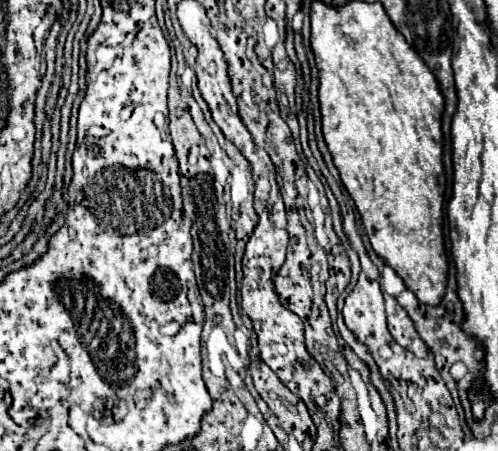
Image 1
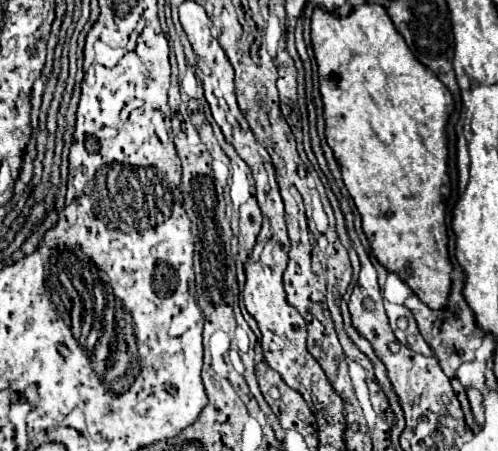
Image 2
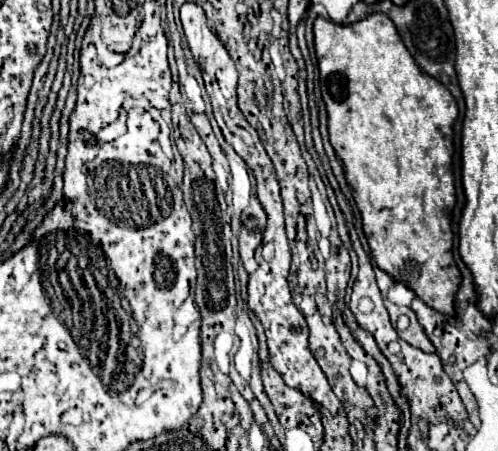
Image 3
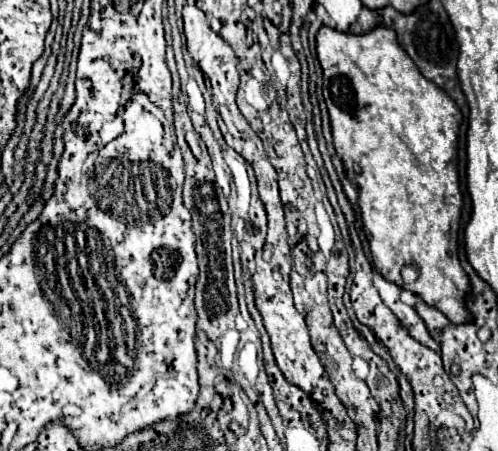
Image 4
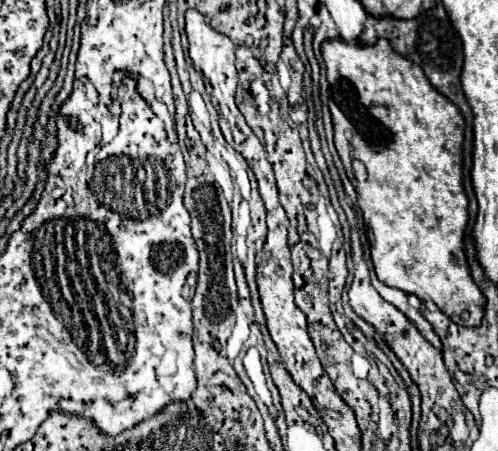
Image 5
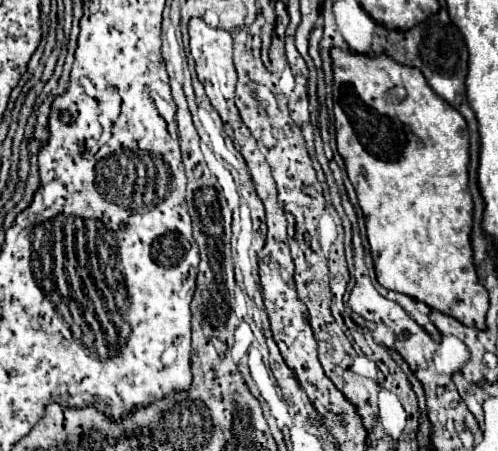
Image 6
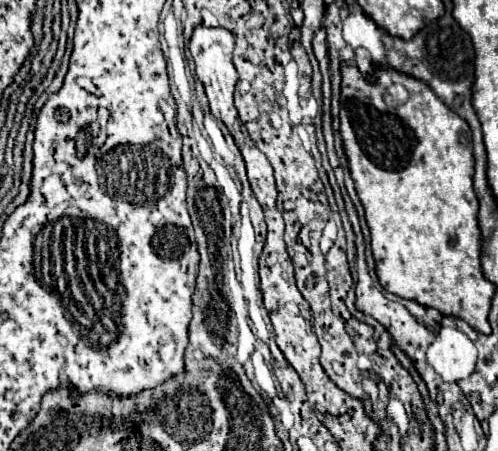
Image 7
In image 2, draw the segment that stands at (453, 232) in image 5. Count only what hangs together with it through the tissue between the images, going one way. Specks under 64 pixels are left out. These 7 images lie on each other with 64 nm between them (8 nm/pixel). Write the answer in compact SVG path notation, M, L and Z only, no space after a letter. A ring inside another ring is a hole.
M380 4L354 6L344 18L316 8L312 14L312 48L320 74L326 142L362 216L362 230L372 254L386 270L398 274L426 306L440 310L448 302L452 284L444 202L450 196L446 120L454 106L452 96L438 76L410 52Z

